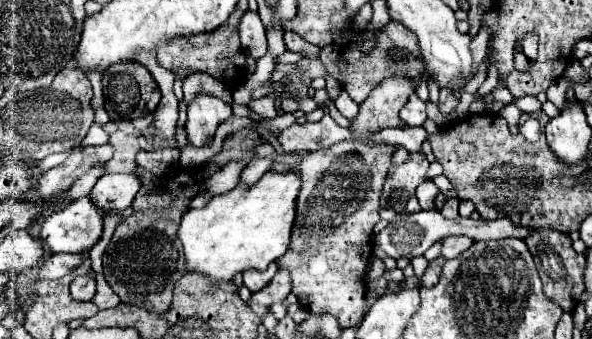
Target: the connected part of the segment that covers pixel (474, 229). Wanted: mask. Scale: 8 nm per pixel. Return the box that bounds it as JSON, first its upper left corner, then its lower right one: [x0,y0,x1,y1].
[375,208,531,258]

